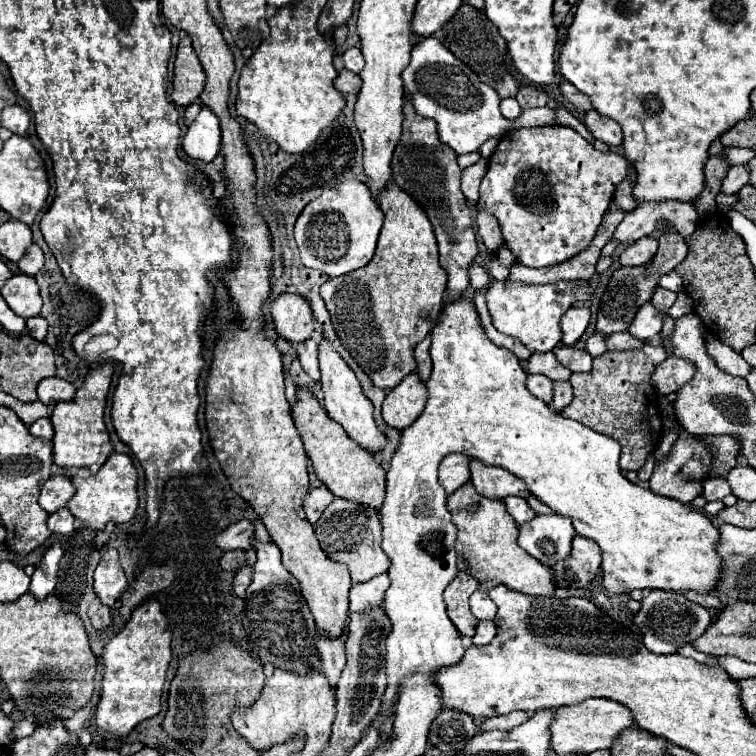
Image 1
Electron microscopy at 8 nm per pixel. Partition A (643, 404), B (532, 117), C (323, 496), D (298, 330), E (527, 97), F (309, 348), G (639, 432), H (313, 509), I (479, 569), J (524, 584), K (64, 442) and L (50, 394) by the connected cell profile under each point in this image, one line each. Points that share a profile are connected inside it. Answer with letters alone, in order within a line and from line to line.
A G
B
C H
D
E
F
I J
K
L

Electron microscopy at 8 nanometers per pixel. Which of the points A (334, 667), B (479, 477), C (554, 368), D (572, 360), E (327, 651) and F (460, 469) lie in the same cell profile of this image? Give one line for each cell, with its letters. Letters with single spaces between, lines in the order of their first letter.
A E
B
C
D
F

